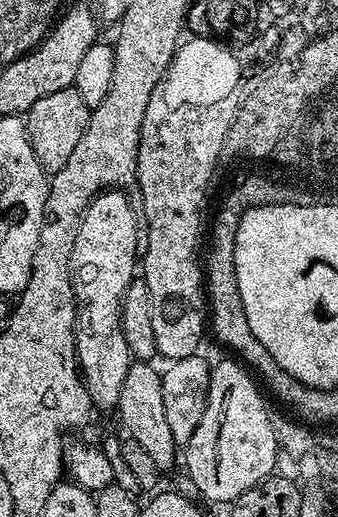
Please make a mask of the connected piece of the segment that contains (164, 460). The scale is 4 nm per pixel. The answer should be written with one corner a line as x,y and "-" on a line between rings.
134,361
126,373
126,381
122,381
122,393
118,397
118,416
125,427
127,438
146,445
146,453
154,457
154,465
160,472
168,473
178,463
178,444
170,433
170,425
166,422
166,409
162,402
161,372
152,368
148,361

